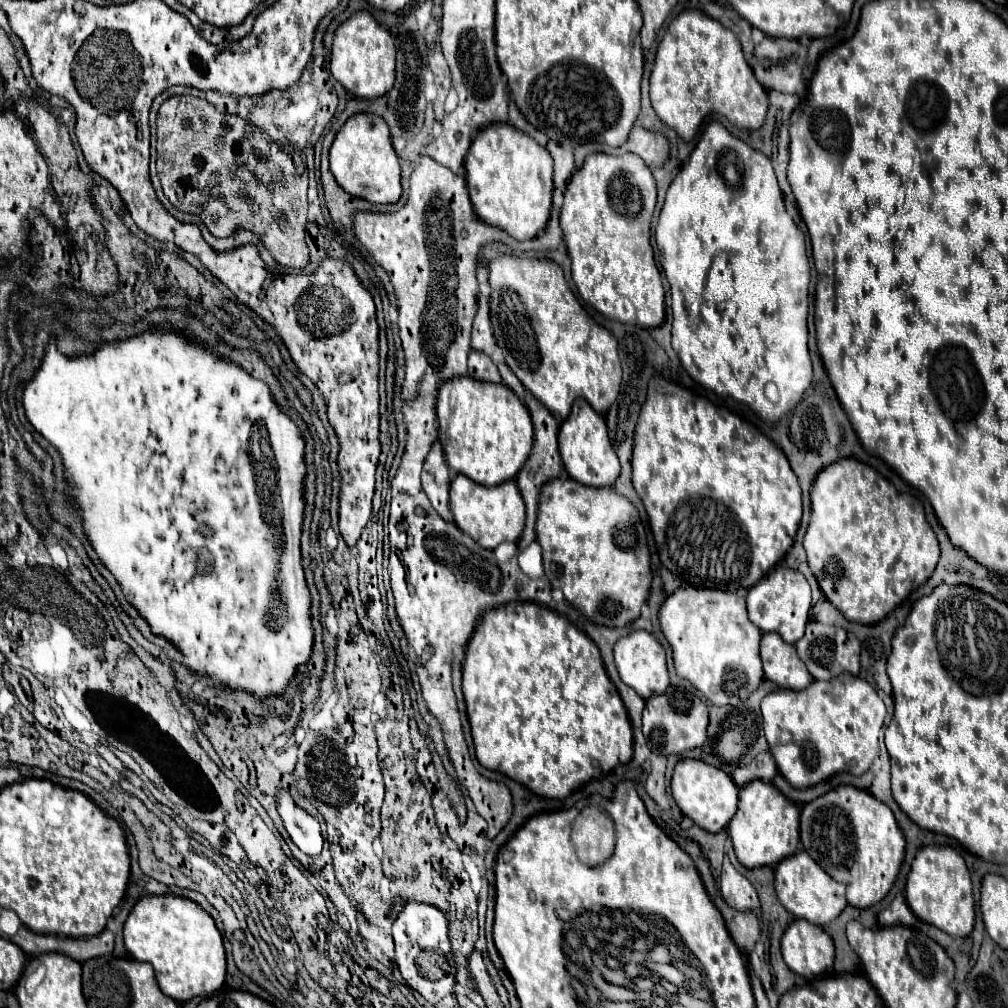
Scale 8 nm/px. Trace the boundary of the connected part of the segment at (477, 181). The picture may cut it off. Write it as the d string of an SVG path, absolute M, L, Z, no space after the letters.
M498 122L482 128L474 138L466 160L466 184L480 220L506 230L516 240L530 240L542 232L552 206L552 158L530 136Z

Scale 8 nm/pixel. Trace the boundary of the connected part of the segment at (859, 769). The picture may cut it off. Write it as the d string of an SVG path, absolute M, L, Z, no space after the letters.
M841 674L830 682L814 680L802 692L770 692L762 700L762 718L780 774L794 788L808 788L836 772L862 776L872 766L878 758L878 734L884 726L886 706L866 680Z

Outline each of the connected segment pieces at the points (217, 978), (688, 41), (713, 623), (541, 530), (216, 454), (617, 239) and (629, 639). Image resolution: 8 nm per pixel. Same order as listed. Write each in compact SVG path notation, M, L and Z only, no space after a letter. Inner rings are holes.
M172 894L140 896L124 922L124 944L132 958L152 964L160 990L178 1002L208 996L224 984L226 954L222 936L214 918L188 898Z
M686 10L670 22L654 58L650 74L650 100L658 118L686 142L690 142L696 136L702 120L708 114L722 114L728 118L730 124L738 128L758 130L764 124L768 110L766 90L758 84L758 80L752 74L752 68L746 64L740 42L728 28L724 28L718 20L706 16L702 10Z
M680 586L662 602L658 620L672 648L676 674L688 680L712 704L734 706L760 686L764 678L758 652L762 632L750 622L742 592Z
M554 478L544 484L538 500L536 540L542 546L544 572L552 588L562 590L564 598L574 604L588 620L602 626L624 626L640 616L640 608L650 592L650 552L646 546L644 526L630 500L612 492L612 488L590 488L574 480Z
M166 326L164 334L154 334L148 330L146 334L132 336L124 342L106 344L90 356L72 360L62 356L52 342L46 350L42 368L26 384L22 402L32 426L52 446L58 448L64 460L68 482L72 484L70 496L78 500L84 530L94 550L98 552L98 558L122 584L122 590L128 594L128 602L136 606L138 612L148 620L152 632L162 634L170 642L174 642L184 654L184 664L196 672L206 672L216 684L226 684L234 690L242 688L258 696L280 694L294 678L296 668L308 660L312 650L310 592L306 588L300 562L300 528L304 514L302 482L306 476L306 466L304 440L290 418L274 406L268 386L262 380L248 376L236 364L218 360L214 354L206 352L198 340L176 334ZM252 442L258 442L256 456L252 456L250 452ZM274 604L278 604L278 614L272 614Z
M596 152L584 160L584 166L574 172L564 192L560 210L560 228L568 256L572 260L572 280L580 296L610 320L636 324L642 328L656 328L664 322L664 288L662 276L654 262L650 246L650 220L656 208L656 180L640 156L630 152L610 156Z
M636 630L636 632L622 636L614 644L614 662L616 662L616 668L620 672L622 682L626 686L634 688L642 698L662 694L662 692L666 692L666 688L670 684L668 668L666 668L666 652L664 652L662 644L650 632Z

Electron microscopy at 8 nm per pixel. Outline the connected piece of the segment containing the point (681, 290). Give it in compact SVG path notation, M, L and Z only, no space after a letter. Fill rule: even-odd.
M712 120L704 134L700 136L694 152L690 154L688 162L682 166L678 176L668 188L664 208L658 218L656 226L656 246L658 258L664 268L664 274L670 284L672 292L672 310L674 310L674 324L672 324L672 348L676 350L684 370L704 388L714 390L722 396L732 396L734 400L750 406L764 422L774 424L786 412L794 410L800 402L802 394L812 382L812 362L808 354L808 288L810 288L810 266L806 256L806 240L804 234L794 224L792 216L784 208L784 198L778 188L778 178L772 168L772 162L758 150L750 148L740 138L732 136L718 120Z

